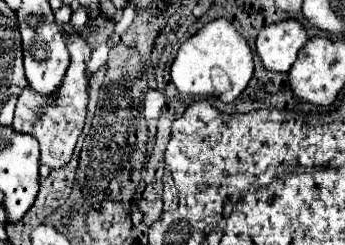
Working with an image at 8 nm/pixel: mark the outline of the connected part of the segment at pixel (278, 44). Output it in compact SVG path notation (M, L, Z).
M285 19L265 25L259 31L255 51L259 53L265 69L287 73L307 39L307 31L297 19Z

